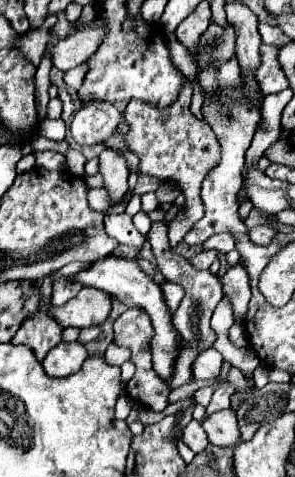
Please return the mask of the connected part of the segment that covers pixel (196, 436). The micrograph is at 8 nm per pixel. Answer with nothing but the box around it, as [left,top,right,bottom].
[181,419,209,453]

